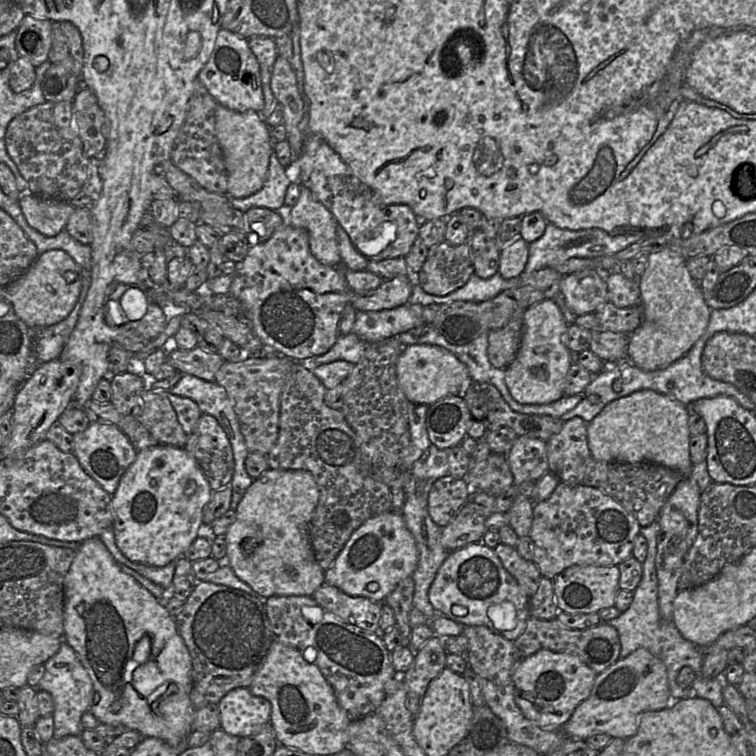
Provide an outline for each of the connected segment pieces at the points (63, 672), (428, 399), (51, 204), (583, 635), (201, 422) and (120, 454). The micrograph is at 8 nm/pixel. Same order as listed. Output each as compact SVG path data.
M62 642L58 652L44 663L45 673L36 687L51 694L54 701L54 738L67 735L80 735L82 730L82 715L89 710L93 703L94 689L91 678L79 660L73 648Z
M430 344L405 346L397 360L398 383L407 399L415 404L432 405L446 396L462 395L471 380L467 366L447 349Z
M23 193L19 205L27 223L47 237L53 237L65 228L75 210L69 202Z
M529 616L524 630L514 641L515 657L523 660L541 649L559 653L577 655L582 662L593 669L596 674L614 664L620 655L621 643L619 633L612 625L603 623L587 629L570 629L562 625L557 618L551 620L538 619Z
M202 414L183 448L196 459L213 492L230 485L235 468L233 450L215 417Z
M90 423L84 431L72 435L74 437L73 453L82 468L106 492L113 495L121 477L137 456L137 450L129 438L116 425L102 423Z

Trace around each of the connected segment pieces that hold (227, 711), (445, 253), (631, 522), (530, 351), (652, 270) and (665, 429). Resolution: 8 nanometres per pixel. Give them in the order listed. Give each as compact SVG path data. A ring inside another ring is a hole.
M248 688L232 689L217 706L220 729L239 738L255 734L270 722L271 703L264 697L253 695Z
M469 239L456 246L443 241L429 248L421 270L414 278L426 293L445 296L461 288L473 273Z
M559 482L551 496L534 503L530 538L533 541L533 561L543 577L553 580L564 569L577 564L614 566L632 555L634 540L640 534L637 518L612 496L583 484Z
M552 299L535 303L524 312L522 337L515 358L505 369L505 383L512 397L520 404L548 404L560 399L563 394L563 382L575 355L562 343L561 336L568 324L558 305Z
M669 249L652 252L646 269L637 278L642 322L630 334L628 356L631 363L644 371L665 369L684 356L708 325L712 309L705 303L698 281L690 276L686 260Z
M651 389L635 391L618 398L587 424L587 442L592 457L606 462L637 463L649 461L690 476L688 406L666 394Z

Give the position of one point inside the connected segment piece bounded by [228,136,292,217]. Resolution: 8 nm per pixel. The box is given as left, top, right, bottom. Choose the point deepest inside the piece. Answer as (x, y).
(271, 195)

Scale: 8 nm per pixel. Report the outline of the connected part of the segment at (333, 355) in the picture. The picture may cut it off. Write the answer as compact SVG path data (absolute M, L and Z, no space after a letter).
M354 333L339 335L336 343L328 352L310 360L294 360L303 362L305 367L312 371L313 368L337 360L345 360L357 364L363 357L370 344L363 341Z

